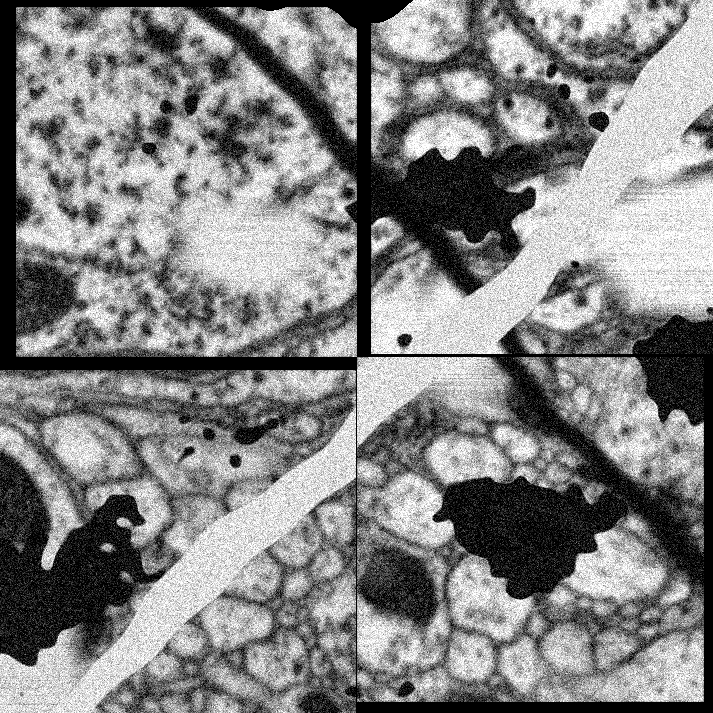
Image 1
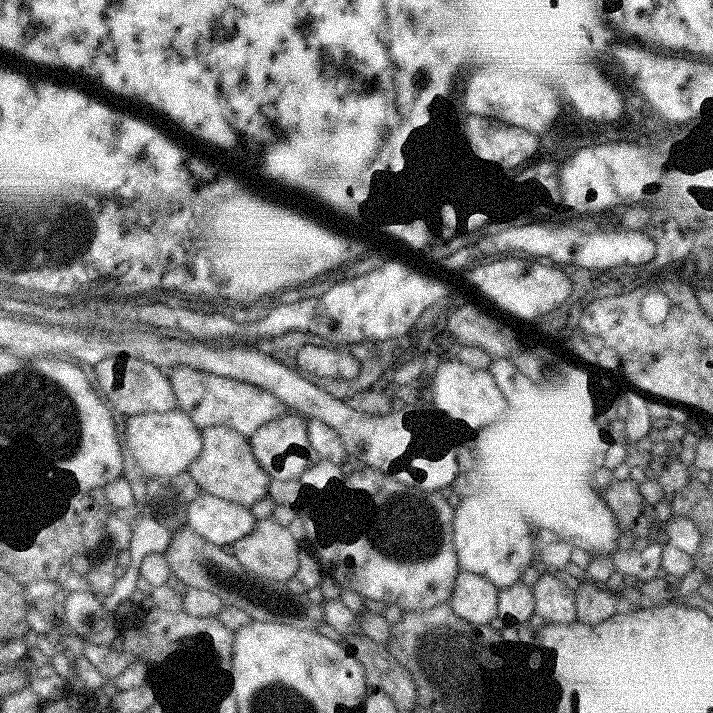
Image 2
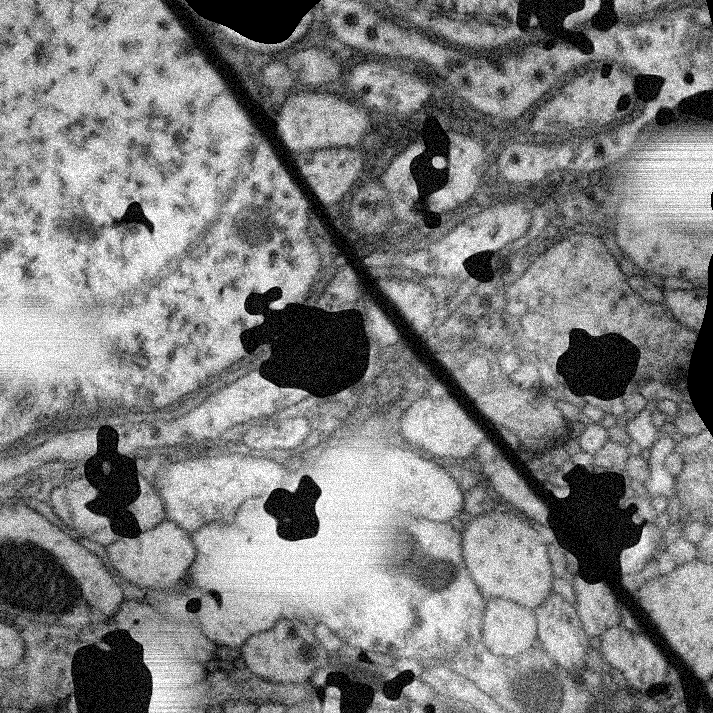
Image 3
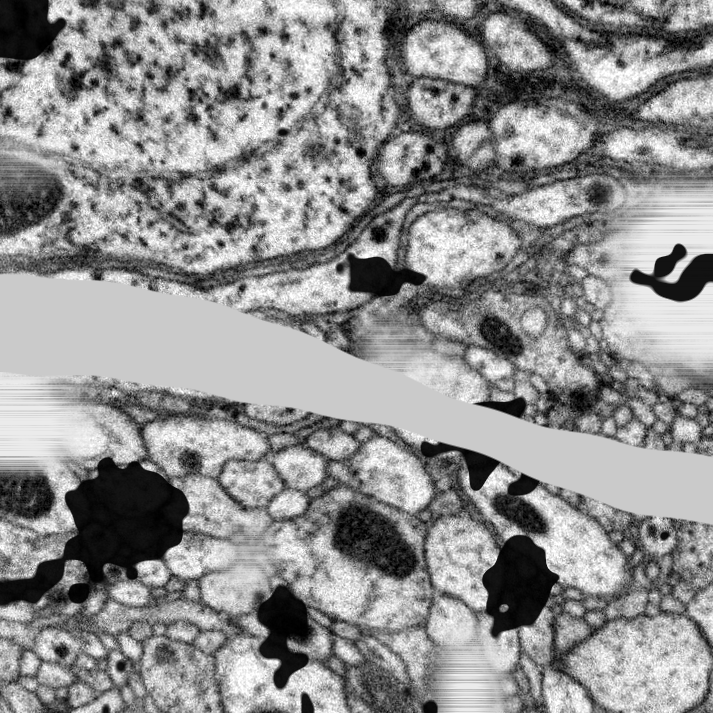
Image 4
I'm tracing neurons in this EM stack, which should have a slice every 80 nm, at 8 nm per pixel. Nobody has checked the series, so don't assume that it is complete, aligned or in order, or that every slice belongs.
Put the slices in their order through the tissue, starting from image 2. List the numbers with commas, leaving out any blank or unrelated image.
2, 1, 4, 3

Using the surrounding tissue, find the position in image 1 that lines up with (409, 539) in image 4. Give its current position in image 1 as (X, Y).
(433, 579)

